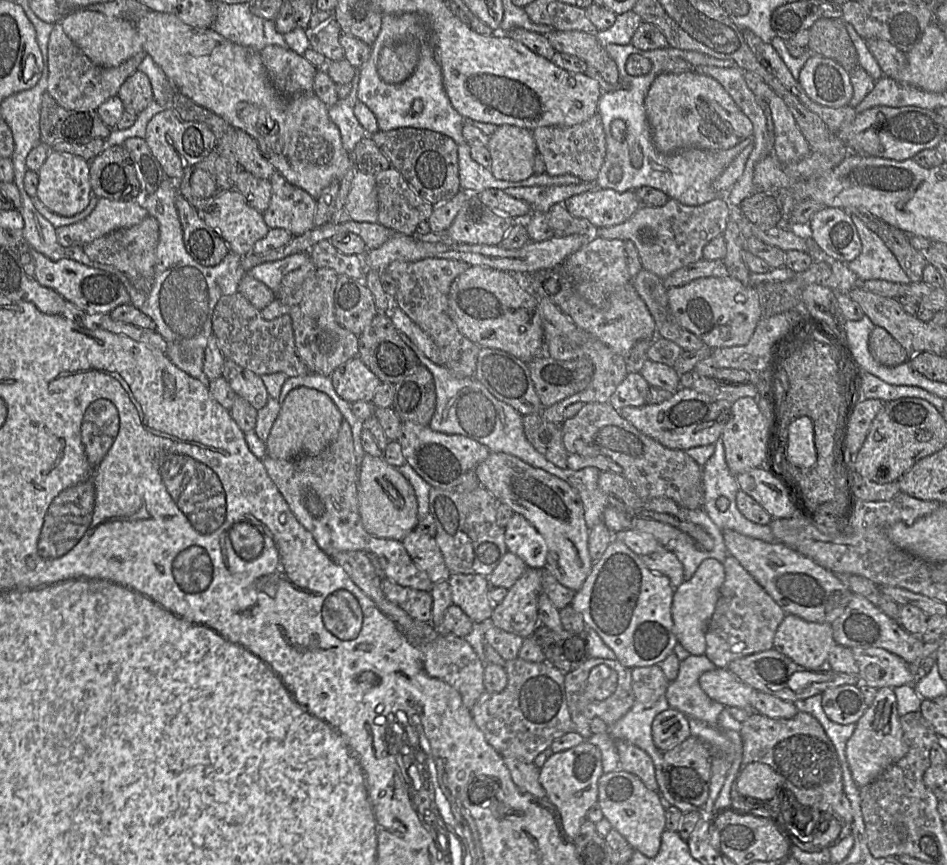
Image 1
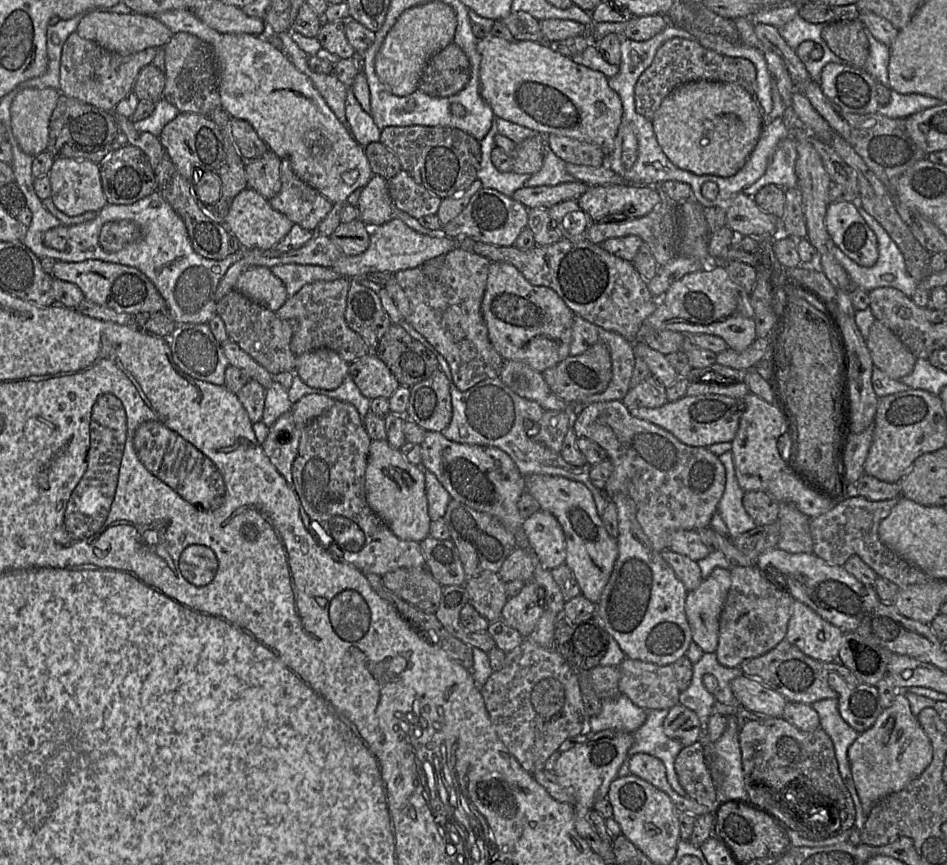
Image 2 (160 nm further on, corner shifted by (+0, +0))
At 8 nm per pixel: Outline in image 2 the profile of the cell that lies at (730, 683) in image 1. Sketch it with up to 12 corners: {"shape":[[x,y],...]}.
{"shape":[[758,679],[730,682],[736,704],[781,717],[788,700]]}

